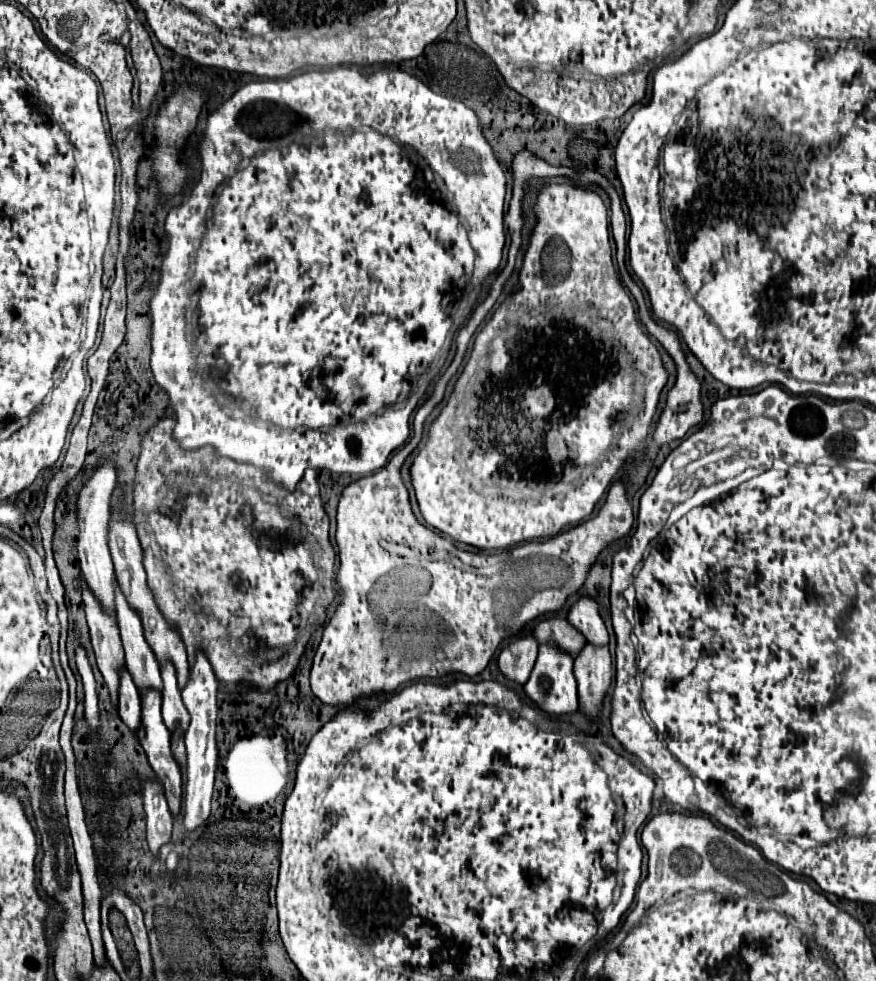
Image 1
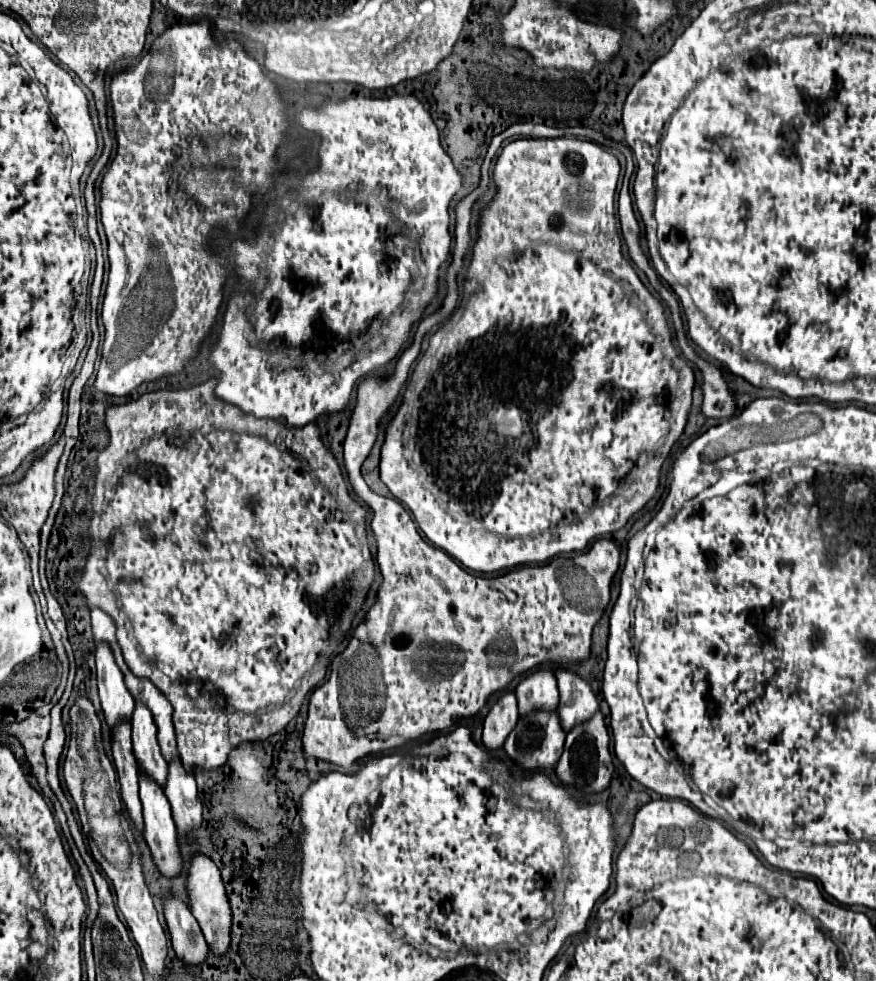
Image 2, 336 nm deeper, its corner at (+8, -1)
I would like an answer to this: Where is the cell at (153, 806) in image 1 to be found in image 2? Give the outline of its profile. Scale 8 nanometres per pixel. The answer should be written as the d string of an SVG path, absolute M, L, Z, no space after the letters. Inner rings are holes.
M166 899L164 917L168 923L172 949L176 957L186 965L202 965L208 957L208 945L200 931L198 921L190 913L190 909L178 899Z

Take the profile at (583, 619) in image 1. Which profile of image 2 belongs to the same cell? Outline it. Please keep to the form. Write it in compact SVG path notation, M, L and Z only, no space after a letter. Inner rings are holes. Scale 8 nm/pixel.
M558 671L558 691L560 691L560 703L558 703L558 719L564 731L570 731L572 727L590 721L590 717L598 711L598 701L592 691L592 687L578 677L572 671Z

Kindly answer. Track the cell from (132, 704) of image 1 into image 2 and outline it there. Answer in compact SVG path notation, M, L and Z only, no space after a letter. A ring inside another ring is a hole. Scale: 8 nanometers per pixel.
M140 775L140 799L142 799L142 807L144 807L144 839L152 851L154 865L158 867L158 871L164 877L168 877L168 879L178 877L182 873L184 861L182 861L180 847L178 847L176 825L174 825L174 819L170 815L170 803L168 803L166 795L162 793L162 789L156 787L146 775Z

